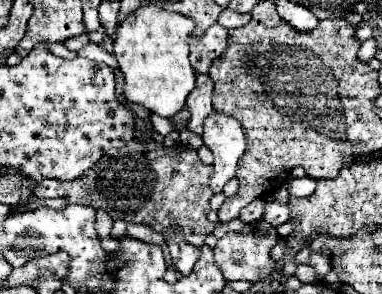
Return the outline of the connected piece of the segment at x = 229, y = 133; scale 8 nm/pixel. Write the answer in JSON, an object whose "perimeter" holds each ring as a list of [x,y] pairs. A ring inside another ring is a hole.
{"perimeter":[[[216,112],[204,120],[202,140],[214,154],[210,188],[214,194],[220,194],[222,188],[238,174],[240,160],[246,150],[244,130],[236,118]]]}

